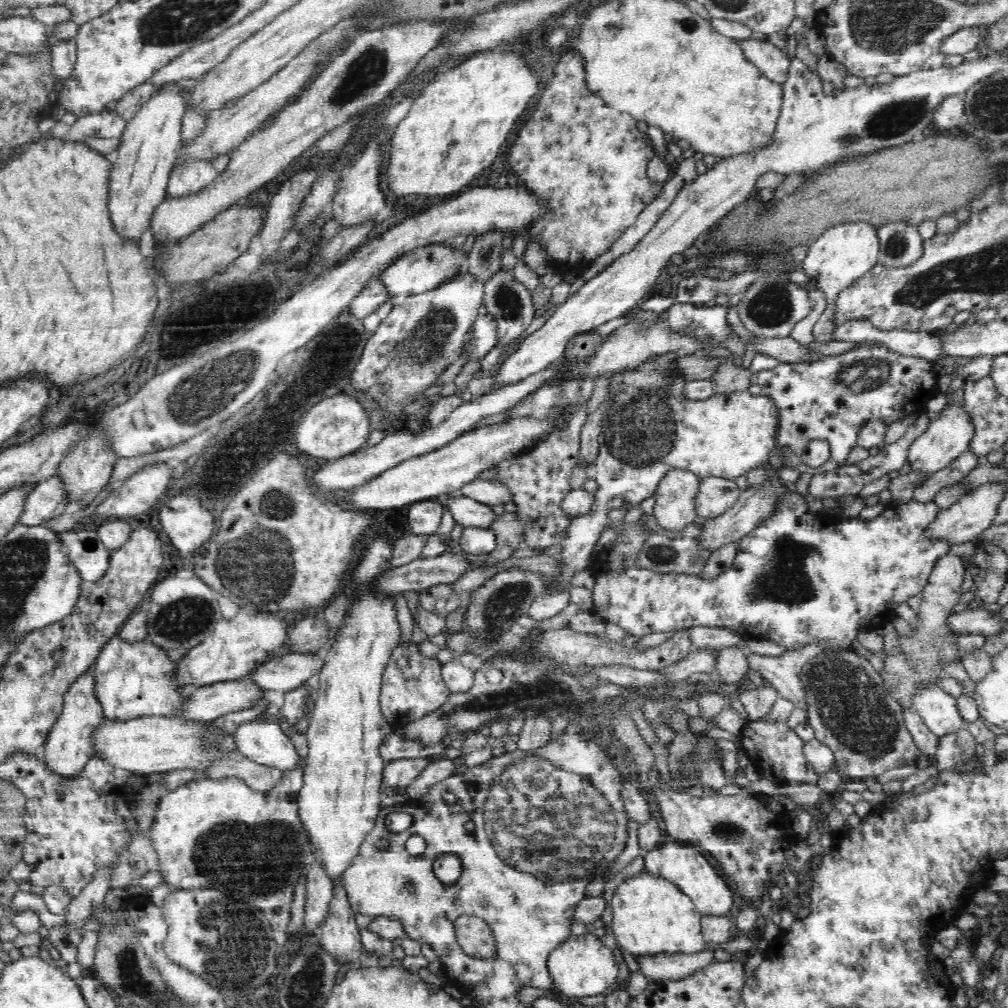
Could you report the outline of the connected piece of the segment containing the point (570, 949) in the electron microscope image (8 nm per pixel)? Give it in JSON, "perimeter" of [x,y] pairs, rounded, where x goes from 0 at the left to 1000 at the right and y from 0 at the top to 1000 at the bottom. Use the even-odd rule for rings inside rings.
{"perimeter":[[[581,925],[579,928],[565,928],[548,945],[543,953],[552,984],[565,989],[588,989],[595,987],[613,969],[613,958],[608,943],[594,933],[595,925]]]}

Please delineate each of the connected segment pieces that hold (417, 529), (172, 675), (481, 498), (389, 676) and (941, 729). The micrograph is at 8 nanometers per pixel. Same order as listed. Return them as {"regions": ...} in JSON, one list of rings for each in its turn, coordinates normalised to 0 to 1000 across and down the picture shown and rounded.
{"regions":[[[[436,496],[413,498],[405,504],[405,519],[411,530],[425,532],[436,528],[440,507]]],[[[116,629],[101,643],[93,659],[93,668],[95,668],[95,689],[101,697],[105,712],[109,714],[125,716],[139,711],[177,711],[187,696],[185,688],[189,680],[179,682],[175,678],[177,657],[169,655],[167,644],[157,638],[147,635],[129,638]]],[[[474,474],[462,480],[457,486],[459,493],[468,494],[484,502],[501,501],[509,498],[508,486],[493,476],[478,476]]],[[[407,634],[391,642],[379,666],[376,697],[381,714],[391,723],[421,712],[436,703],[447,687],[440,679],[433,653],[425,653]]],[[[930,680],[913,683],[907,690],[907,699],[917,717],[929,727],[938,730],[958,722],[961,718],[950,704],[949,693],[936,687]]]]}

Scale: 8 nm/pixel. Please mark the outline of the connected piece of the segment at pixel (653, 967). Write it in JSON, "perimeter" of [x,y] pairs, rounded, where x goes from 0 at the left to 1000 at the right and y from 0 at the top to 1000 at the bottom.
{"perimeter":[[[694,942],[687,946],[641,946],[630,951],[635,957],[635,964],[649,973],[679,971],[711,954],[707,942]]]}

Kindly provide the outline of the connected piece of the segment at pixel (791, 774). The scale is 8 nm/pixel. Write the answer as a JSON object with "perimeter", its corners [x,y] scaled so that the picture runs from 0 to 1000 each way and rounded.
{"perimeter":[[[762,708],[749,715],[742,715],[734,728],[738,744],[752,762],[755,770],[774,778],[811,778],[810,768],[799,753],[798,736],[793,728],[782,719],[781,715],[766,715]]]}

